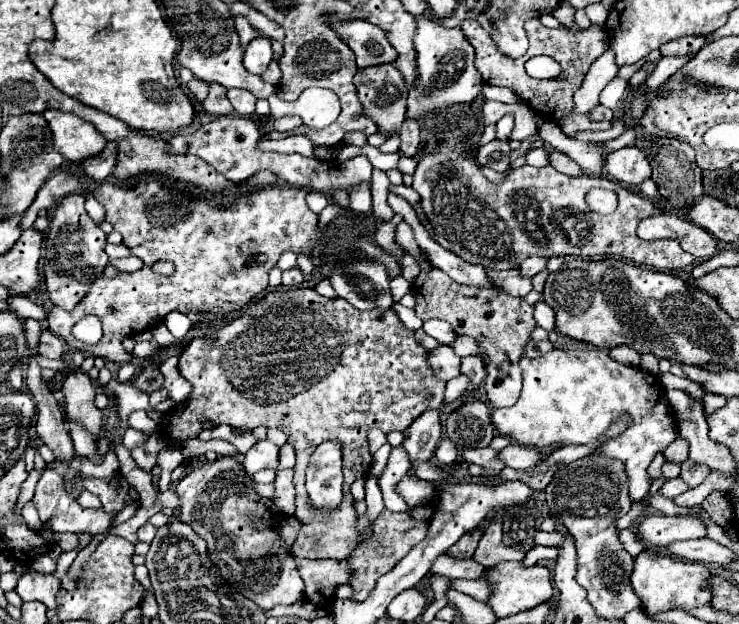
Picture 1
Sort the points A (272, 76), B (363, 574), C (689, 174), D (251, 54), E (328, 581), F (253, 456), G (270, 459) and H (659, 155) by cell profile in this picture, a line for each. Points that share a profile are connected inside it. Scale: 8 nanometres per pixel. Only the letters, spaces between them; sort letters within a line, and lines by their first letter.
A
B
C H
D
E
F G

